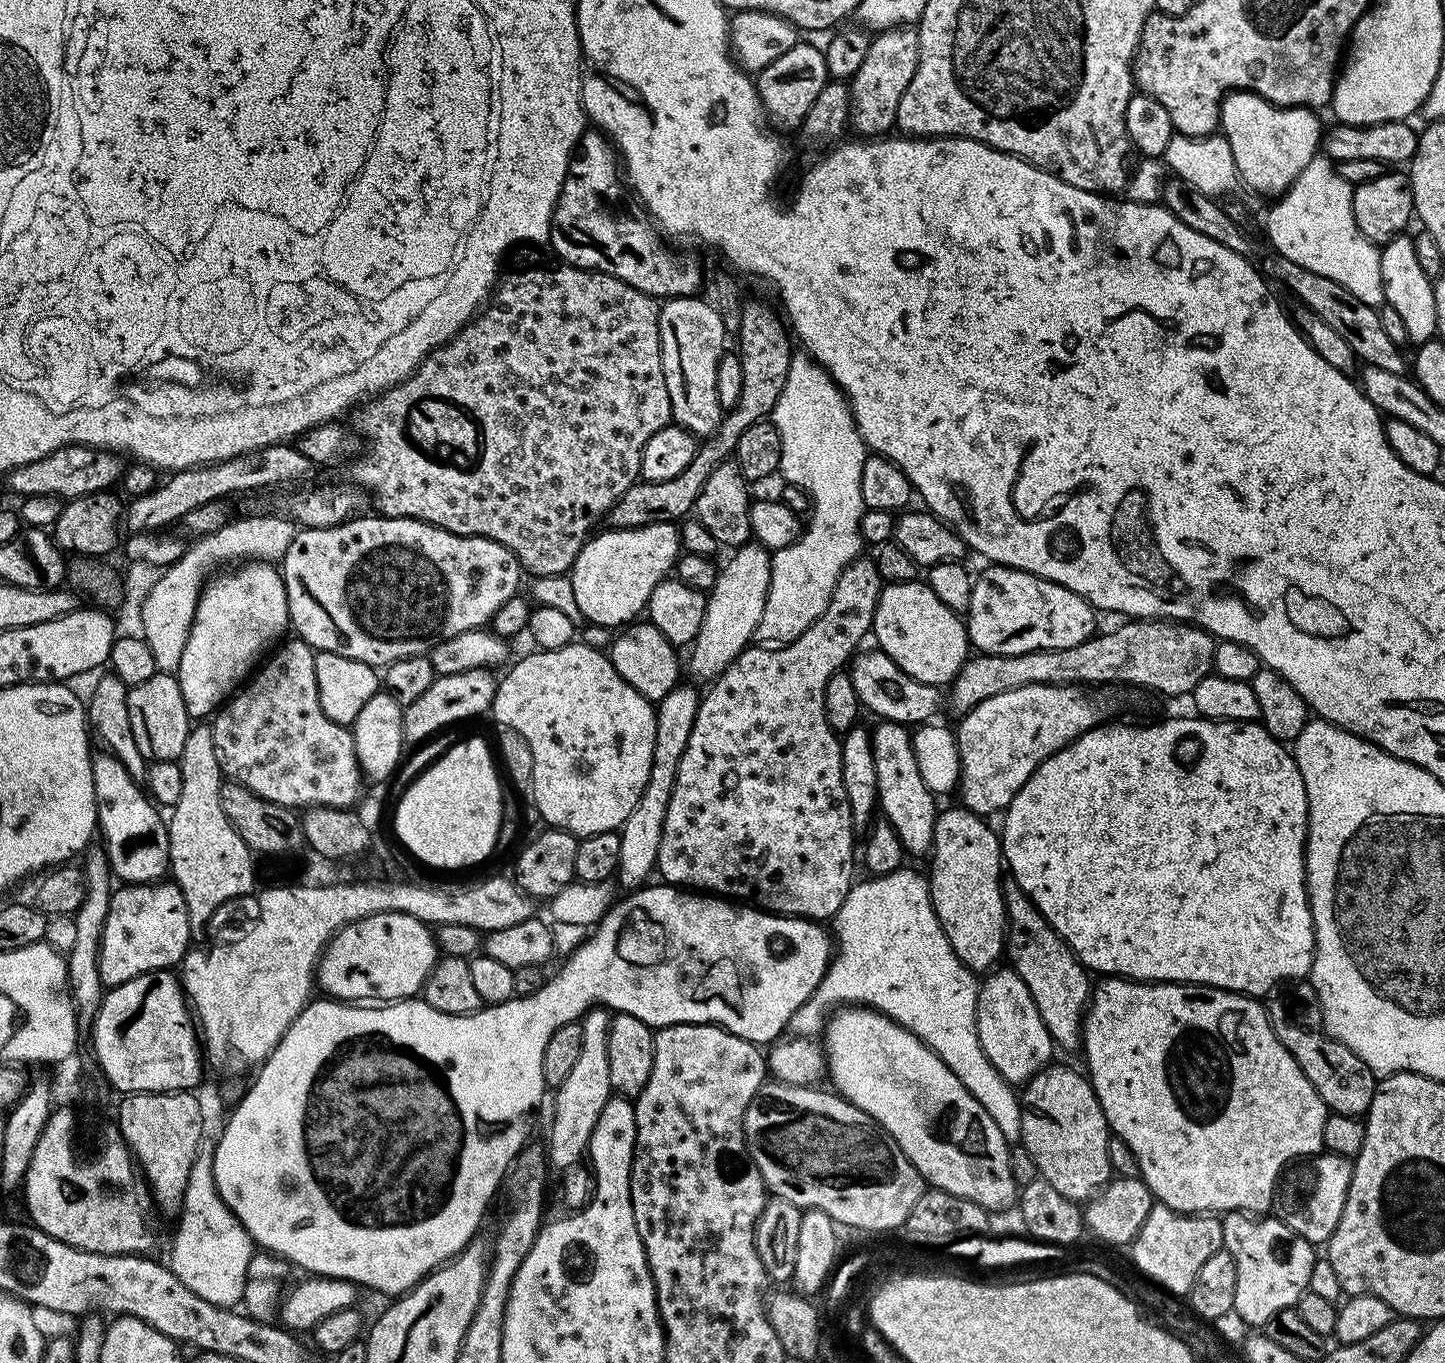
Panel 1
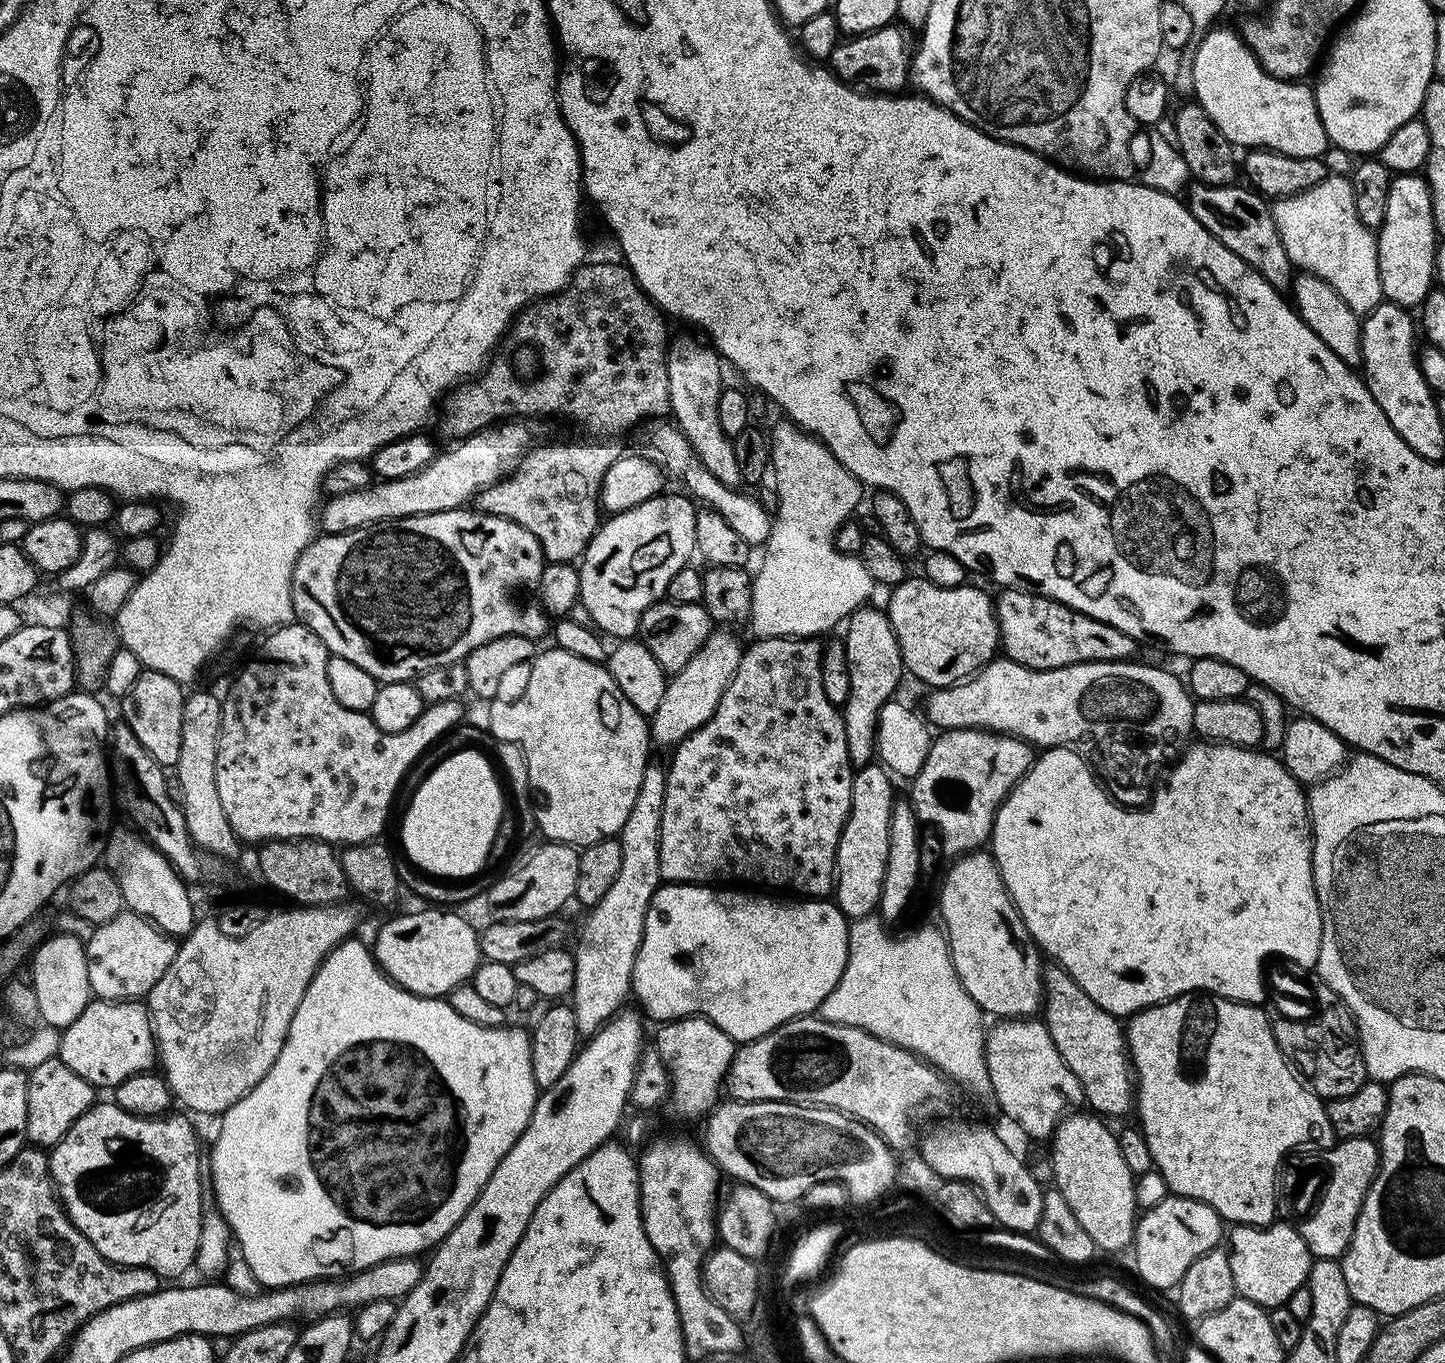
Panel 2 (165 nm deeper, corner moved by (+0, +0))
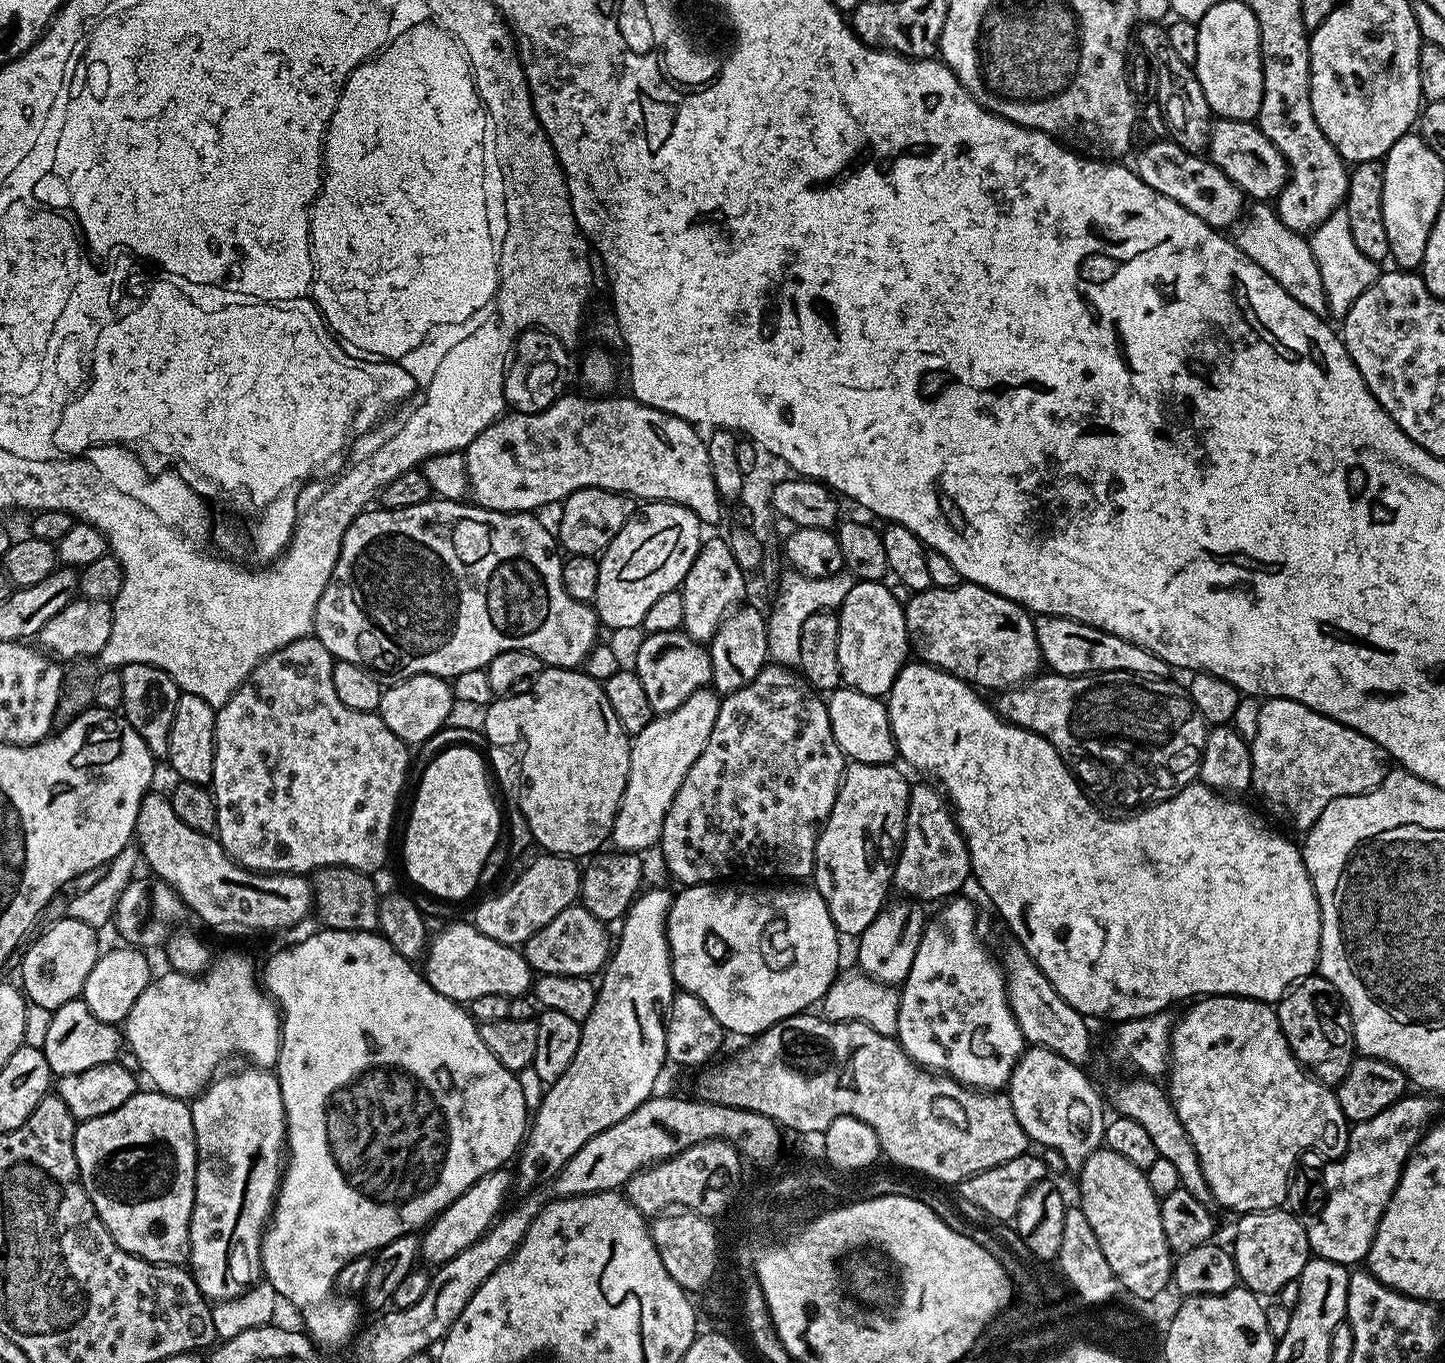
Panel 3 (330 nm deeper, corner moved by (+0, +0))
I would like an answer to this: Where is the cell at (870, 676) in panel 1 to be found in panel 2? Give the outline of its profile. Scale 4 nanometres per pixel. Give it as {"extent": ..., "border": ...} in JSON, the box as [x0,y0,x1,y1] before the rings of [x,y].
{"extent":[926,658,1194,750],"border":[[[994,658],[967,680],[929,691],[926,720],[936,730],[984,728],[987,732],[1005,732],[1040,750],[1056,748],[1056,740],[1076,740],[1076,736],[1084,736],[1084,732],[1096,732],[1096,720],[1124,720],[1124,728],[1144,732],[1144,736],[1180,736],[1180,732],[1193,732],[1194,697],[1185,681],[1164,668],[1132,663],[1136,662],[1093,660],[1091,664],[1034,670],[1007,658]]]}

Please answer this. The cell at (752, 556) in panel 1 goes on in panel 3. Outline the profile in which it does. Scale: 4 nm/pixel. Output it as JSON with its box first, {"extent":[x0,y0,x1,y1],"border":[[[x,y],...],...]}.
{"extent":[610,687,721,854],"border":[[[711,687],[699,688],[678,706],[678,710],[657,715],[646,730],[631,737],[628,781],[610,837],[619,851],[644,854],[647,848],[655,849],[659,845],[666,810],[670,810],[670,802],[674,802],[682,778],[686,778],[690,766],[694,766],[702,750],[706,750],[710,730],[714,730],[714,718],[718,718],[720,701],[721,697]]]}

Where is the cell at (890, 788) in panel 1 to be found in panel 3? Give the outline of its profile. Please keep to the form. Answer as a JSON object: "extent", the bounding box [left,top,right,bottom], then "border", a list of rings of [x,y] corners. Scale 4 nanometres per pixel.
{"extent":[856,902,926,986],"border":[[[904,902],[908,904],[885,903],[884,908],[866,926],[866,930],[858,937],[860,944],[856,948],[856,960],[859,971],[865,972],[883,984],[893,986],[903,985],[904,979],[910,974],[910,966],[914,966],[914,954],[918,954],[918,942],[922,942],[926,915],[919,903]]]}

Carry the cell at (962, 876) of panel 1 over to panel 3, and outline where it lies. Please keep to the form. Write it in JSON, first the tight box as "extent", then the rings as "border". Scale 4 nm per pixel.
{"extent":[994,934,1092,1065],"border":[[[1004,934],[1000,945],[994,948],[1001,968],[1004,969],[1004,982],[1008,986],[1008,1005],[1029,1045],[1054,1050],[1066,1062],[1087,1065],[1088,1051],[1092,1048],[1092,1036],[1088,1033],[1089,1021],[1073,1010],[1050,986],[1048,979],[1038,970],[1038,966],[1026,954],[1026,950],[1011,934]]]}

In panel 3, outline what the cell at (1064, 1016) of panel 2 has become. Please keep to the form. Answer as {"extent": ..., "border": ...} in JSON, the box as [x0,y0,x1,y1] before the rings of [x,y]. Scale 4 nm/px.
{"extent":[1112,1078,1213,1205],"border":[[[1132,1078],[1132,1081],[1122,1081],[1112,1092],[1112,1104],[1116,1107],[1115,1115],[1134,1118],[1134,1122],[1139,1122],[1146,1130],[1146,1134],[1154,1138],[1156,1155],[1166,1158],[1166,1162],[1174,1162],[1174,1166],[1178,1169],[1180,1187],[1194,1194],[1198,1202],[1211,1205],[1213,1203],[1212,1191],[1210,1186],[1206,1186],[1200,1159],[1193,1148],[1193,1143],[1190,1142],[1190,1136],[1186,1134],[1172,1101],[1168,1098],[1167,1091],[1156,1084],[1159,1083],[1152,1078]]]}

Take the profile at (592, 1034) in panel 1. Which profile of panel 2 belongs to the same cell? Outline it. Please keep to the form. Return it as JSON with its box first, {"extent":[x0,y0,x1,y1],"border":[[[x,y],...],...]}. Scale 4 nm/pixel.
{"extent":[570,762,666,1038],"border":[[[649,762],[642,774],[642,786],[638,790],[638,798],[634,798],[634,806],[618,833],[622,846],[622,867],[618,869],[618,878],[614,878],[614,886],[606,890],[602,902],[598,902],[587,913],[584,925],[580,928],[580,937],[574,947],[574,986],[570,993],[570,1003],[574,1010],[574,1018],[578,1022],[581,1037],[590,1038],[603,1024],[608,1023],[617,1012],[625,1007],[624,999],[629,999],[632,990],[632,971],[634,958],[640,949],[644,937],[644,919],[646,910],[654,898],[657,888],[661,887],[660,878],[660,827],[662,826],[662,802],[666,802],[664,778],[666,768],[663,763]]]}

